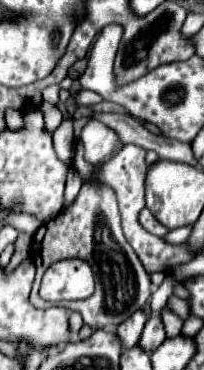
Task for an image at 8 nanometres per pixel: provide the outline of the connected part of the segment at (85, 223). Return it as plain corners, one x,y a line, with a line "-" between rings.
92,174
82,184
80,194
70,206
66,206
48,224
42,224
38,228
38,232
32,238
30,256
38,260
38,272
30,294
30,302
36,308
50,306
50,302
42,302
42,298
38,296
38,288
44,270
52,262
62,258
82,258
92,266
96,276
96,292
86,300
62,302
62,306
72,312
80,312
84,322
94,330
104,326
116,328
120,322
124,322
124,318
130,318
136,310
140,310
150,298
150,276
138,262
138,256
134,254
132,246
126,242
122,234
116,194
110,186
104,186
100,180
96,180
96,174

